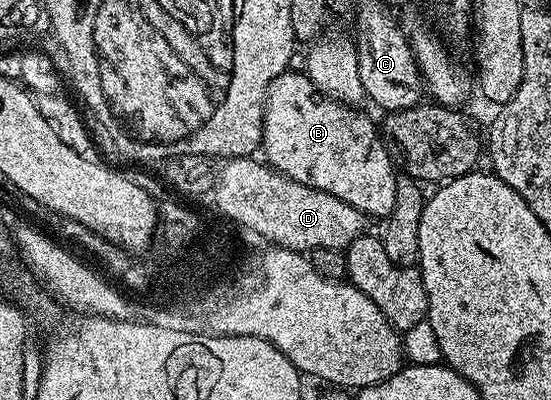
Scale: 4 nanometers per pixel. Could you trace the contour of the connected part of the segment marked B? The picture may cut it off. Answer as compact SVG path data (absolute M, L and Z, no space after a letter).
M289 70L270 82L264 99L262 156L286 178L302 182L326 194L334 194L334 198L341 205L356 208L365 217L387 218L394 210L398 172L377 121L375 124L370 117L363 116L360 110L353 110L339 100L331 100L329 96L325 96L303 71Z

